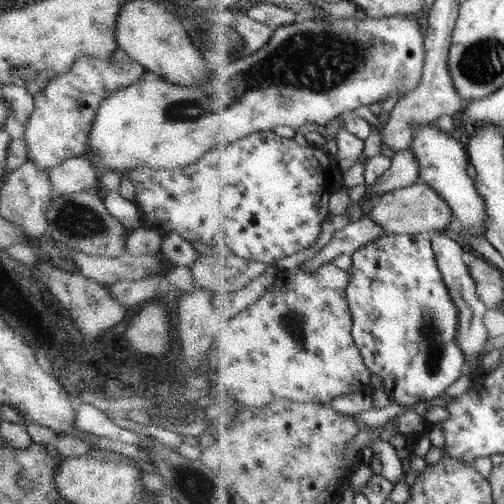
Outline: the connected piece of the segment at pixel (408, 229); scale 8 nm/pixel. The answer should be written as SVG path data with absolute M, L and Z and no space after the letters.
M420 180L414 186L386 193L375 204L370 217L382 225L389 234L421 235L433 231L444 232L452 224L455 212L448 200L430 183Z

